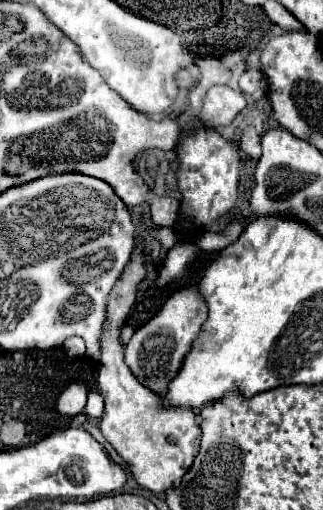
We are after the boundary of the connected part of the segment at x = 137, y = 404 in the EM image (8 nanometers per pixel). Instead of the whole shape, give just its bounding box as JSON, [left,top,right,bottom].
[100,250,200,494]

